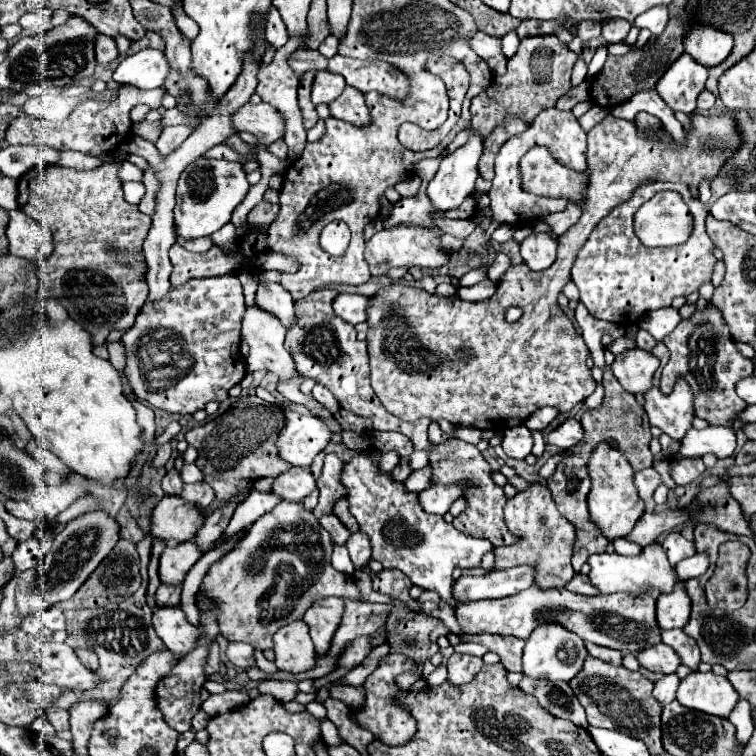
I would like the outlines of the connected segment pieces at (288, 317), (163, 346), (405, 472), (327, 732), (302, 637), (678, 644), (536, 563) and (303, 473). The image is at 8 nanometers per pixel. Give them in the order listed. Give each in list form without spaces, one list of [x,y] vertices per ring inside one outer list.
[[[260,282],[256,290],[256,306],[274,314],[288,330],[296,322],[294,300],[278,282]]]
[[[234,274],[192,278],[186,284],[172,288],[162,300],[146,302],[130,330],[124,332],[128,366],[126,376],[134,394],[152,408],[178,412],[182,416],[202,410],[208,402],[224,402],[228,390],[246,376],[246,360],[240,354],[242,314],[246,312],[240,280]]]
[[[401,458],[398,466],[391,472],[391,474],[394,480],[403,482],[412,472],[413,471],[408,464],[408,459],[404,461],[404,458]]]
[[[322,718],[320,720],[320,736],[322,736],[322,742],[330,748],[330,746],[342,746],[346,744],[340,734],[338,734],[338,728],[328,720],[328,718]]]
[[[290,622],[274,634],[276,666],[288,672],[302,672],[314,666],[314,644],[308,634],[306,622]]]
[[[676,628],[676,630],[662,630],[662,642],[668,644],[670,648],[674,648],[674,652],[678,652],[680,662],[684,666],[688,666],[690,670],[698,670],[700,650],[698,650],[698,644],[694,642],[694,638],[690,638],[680,628]]]
[[[532,482],[526,490],[516,492],[504,506],[504,522],[510,532],[518,534],[520,540],[512,546],[494,548],[494,570],[510,568],[510,566],[534,566],[534,584],[542,590],[546,588],[562,588],[574,576],[570,558],[574,552],[576,530],[558,510],[550,496],[550,490],[540,482]]]
[[[290,468],[288,472],[282,472],[280,476],[274,478],[274,484],[272,484],[270,492],[284,498],[284,500],[300,502],[314,488],[316,488],[316,482],[314,482],[314,474],[312,474],[310,468],[306,468],[306,470]]]

